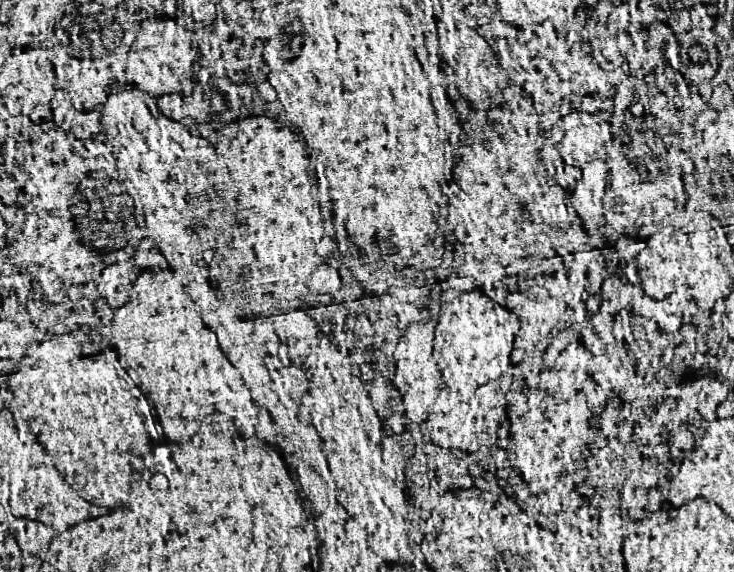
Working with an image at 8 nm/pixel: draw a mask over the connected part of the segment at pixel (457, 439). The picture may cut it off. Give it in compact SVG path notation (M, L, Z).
M487 383L465 403L461 403L451 389L443 389L433 403L427 419L423 421L423 437L431 445L449 451L471 453L481 449L497 433L497 427L503 419L506 419L504 392L496 383Z

